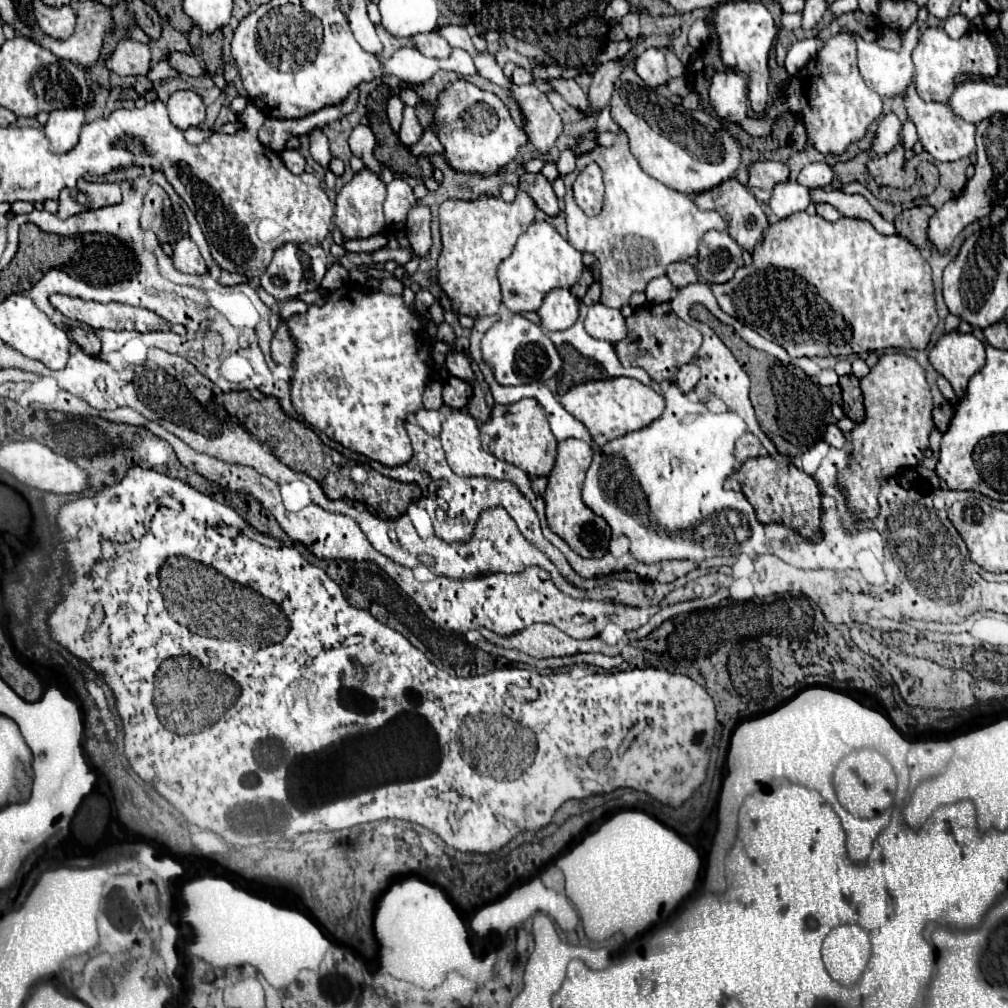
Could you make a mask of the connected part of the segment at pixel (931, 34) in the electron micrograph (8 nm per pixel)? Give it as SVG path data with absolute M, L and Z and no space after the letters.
M928 27L912 53L914 69L916 69L916 91L924 101L948 101L954 91L954 79L958 75L982 75L982 77L994 77L998 73L998 59L992 43L982 31L968 31L960 39L950 39L944 29L940 27Z

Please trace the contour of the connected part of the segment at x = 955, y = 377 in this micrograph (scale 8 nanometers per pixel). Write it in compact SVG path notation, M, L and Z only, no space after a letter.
M944 333L930 351L932 367L944 375L954 387L956 395L966 393L970 377L984 367L984 345L972 333Z

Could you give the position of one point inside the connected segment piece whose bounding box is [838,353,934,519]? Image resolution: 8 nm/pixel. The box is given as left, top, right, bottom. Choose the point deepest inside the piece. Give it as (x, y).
(897, 398)

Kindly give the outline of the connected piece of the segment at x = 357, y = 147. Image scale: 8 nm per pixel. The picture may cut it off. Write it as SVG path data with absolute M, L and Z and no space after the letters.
M356 125L352 129L352 135L350 135L350 149L356 157L360 157L364 161L366 167L370 167L374 173L380 173L380 163L376 161L372 149L374 149L374 133L368 125Z

